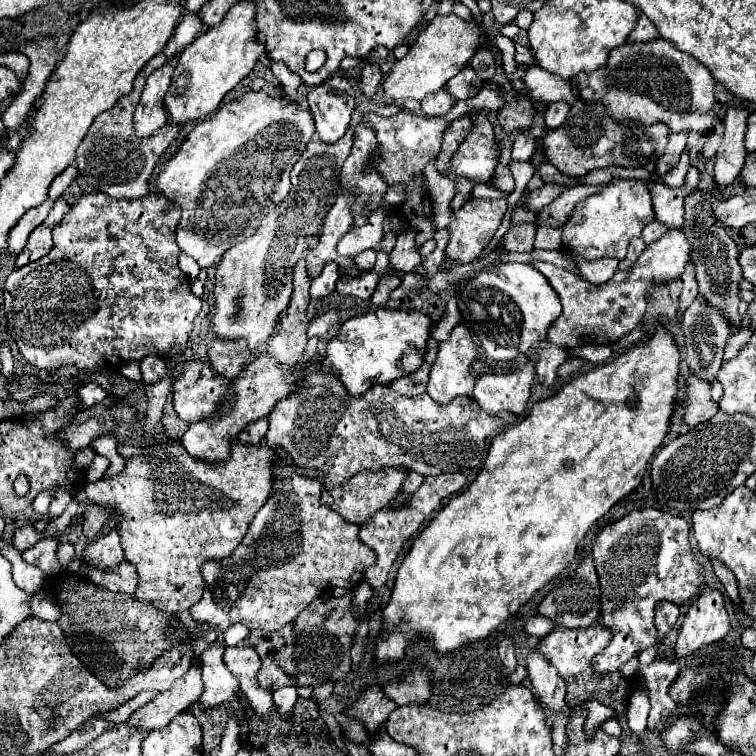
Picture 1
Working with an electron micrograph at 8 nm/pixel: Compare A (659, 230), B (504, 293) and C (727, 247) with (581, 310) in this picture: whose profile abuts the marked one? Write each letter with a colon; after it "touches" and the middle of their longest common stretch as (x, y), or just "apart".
A: touches (659, 238)
B: touches (558, 300)
C: touches (689, 243)

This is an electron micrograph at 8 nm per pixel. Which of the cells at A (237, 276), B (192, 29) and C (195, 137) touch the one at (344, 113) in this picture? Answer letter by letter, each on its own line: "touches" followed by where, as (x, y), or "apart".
A: touches (331, 142)
B: apart
C: touches (314, 122)

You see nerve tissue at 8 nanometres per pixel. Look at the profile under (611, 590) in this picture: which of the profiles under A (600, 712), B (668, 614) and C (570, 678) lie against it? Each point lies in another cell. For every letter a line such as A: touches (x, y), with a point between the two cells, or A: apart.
A: apart
B: touches (654, 615)
C: touches (602, 651)

